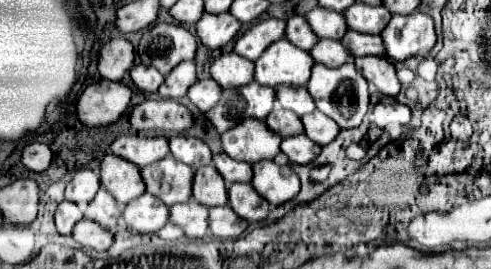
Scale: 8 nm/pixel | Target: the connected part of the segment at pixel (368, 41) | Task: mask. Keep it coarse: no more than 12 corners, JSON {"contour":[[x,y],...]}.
{"contour":[[346,31],[352,57],[384,55],[382,37]]}

